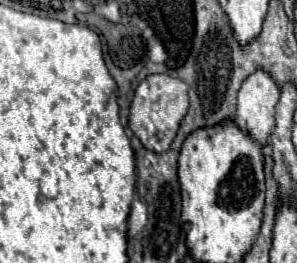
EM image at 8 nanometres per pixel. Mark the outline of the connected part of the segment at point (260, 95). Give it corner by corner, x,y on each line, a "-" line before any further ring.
257,68
239,90
237,100
237,116
235,122
239,128
249,130
249,134
259,142
265,144
269,134
275,126
275,104
279,98
279,84
275,78

